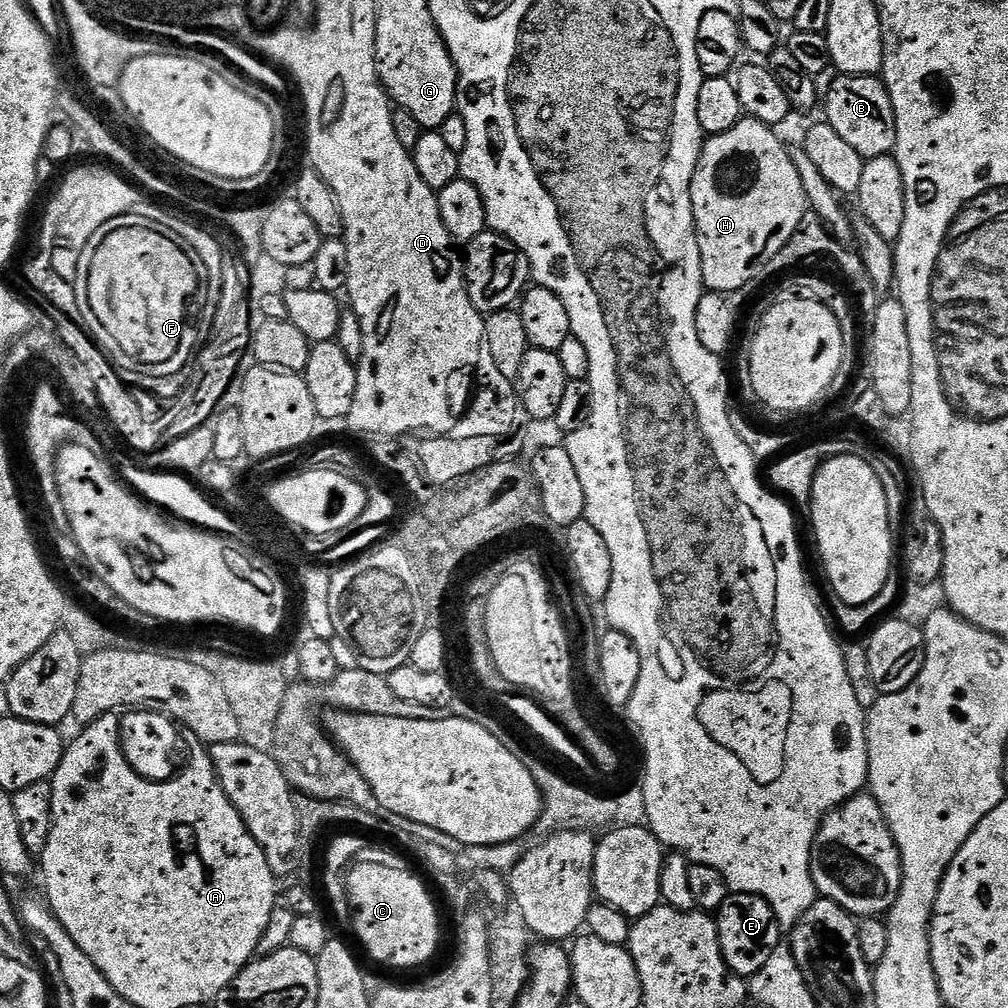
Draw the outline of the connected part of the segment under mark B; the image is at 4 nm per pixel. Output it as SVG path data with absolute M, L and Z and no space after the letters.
M845 76L835 77L837 80L828 88L828 101L824 104L826 123L834 126L834 131L843 138L865 160L873 160L879 156L887 156L896 150L896 119L894 106L890 102L890 94L880 76Z

